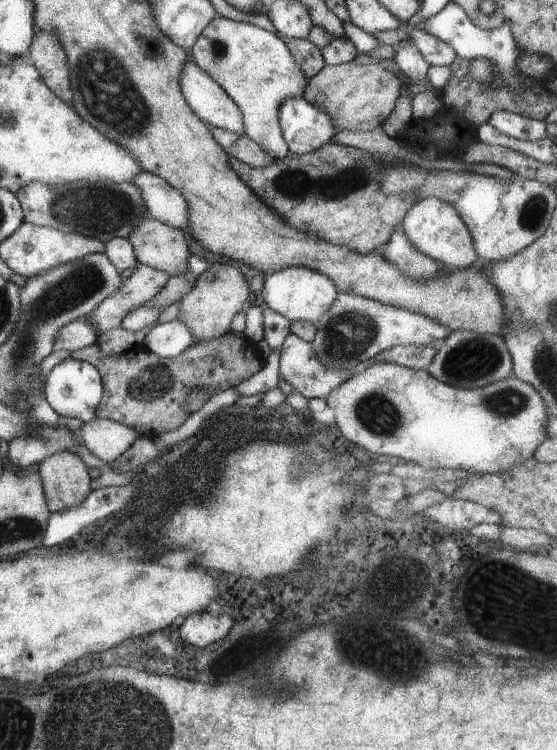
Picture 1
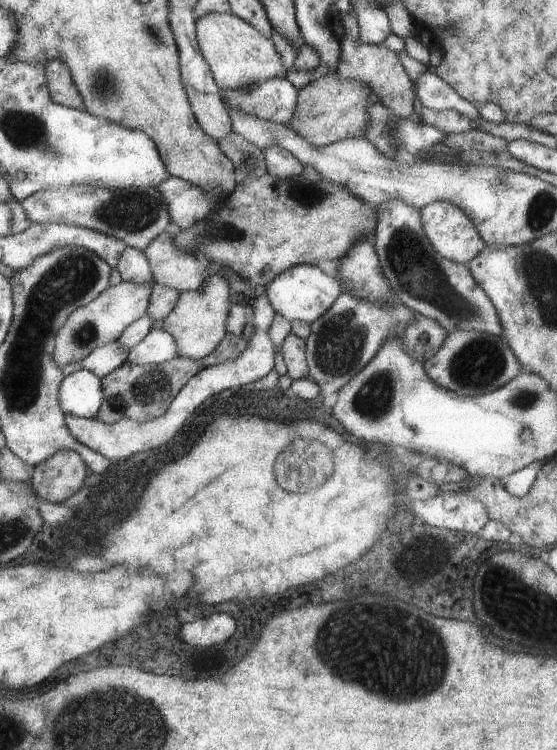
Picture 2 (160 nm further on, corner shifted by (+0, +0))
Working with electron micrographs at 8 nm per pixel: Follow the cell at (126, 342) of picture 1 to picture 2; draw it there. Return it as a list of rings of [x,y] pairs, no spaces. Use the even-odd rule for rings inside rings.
[[[115,341],[106,342],[100,347],[95,347],[89,354],[86,354],[80,361],[83,369],[87,369],[96,376],[97,380],[102,379],[125,363],[127,351],[124,351]]]

